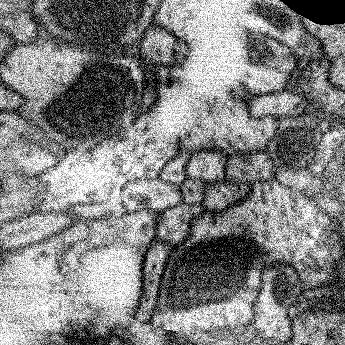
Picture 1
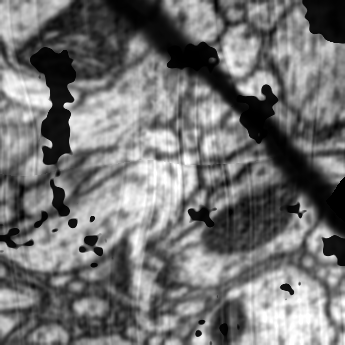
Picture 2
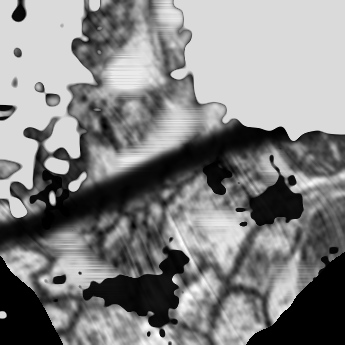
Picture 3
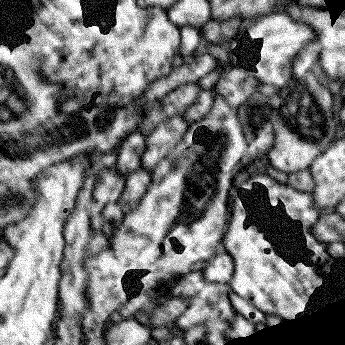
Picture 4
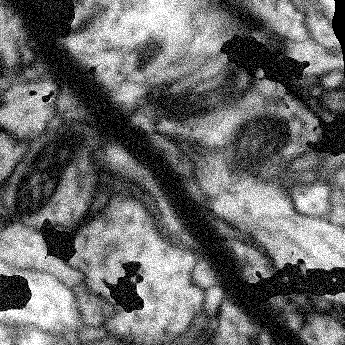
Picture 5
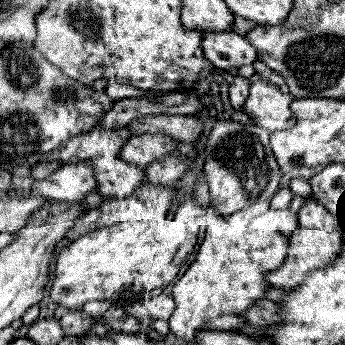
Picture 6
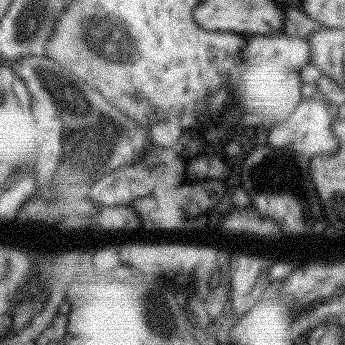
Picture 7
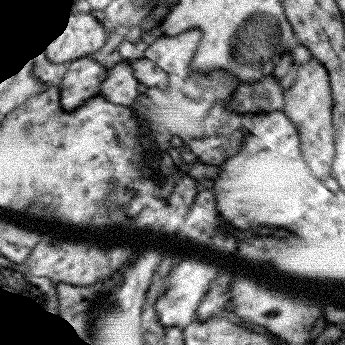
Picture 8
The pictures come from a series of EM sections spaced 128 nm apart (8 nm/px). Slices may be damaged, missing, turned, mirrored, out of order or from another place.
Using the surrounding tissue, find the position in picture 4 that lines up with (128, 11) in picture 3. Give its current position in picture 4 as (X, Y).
(81, 323)

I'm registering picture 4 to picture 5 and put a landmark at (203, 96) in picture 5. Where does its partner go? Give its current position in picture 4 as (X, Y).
(35, 135)

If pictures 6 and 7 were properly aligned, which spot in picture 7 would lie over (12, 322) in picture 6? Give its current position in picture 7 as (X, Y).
(64, 304)

